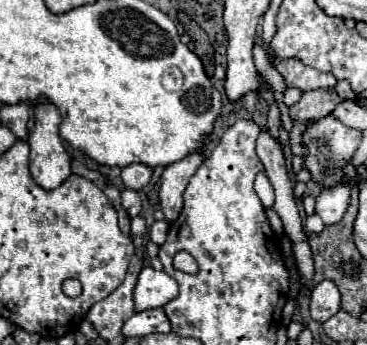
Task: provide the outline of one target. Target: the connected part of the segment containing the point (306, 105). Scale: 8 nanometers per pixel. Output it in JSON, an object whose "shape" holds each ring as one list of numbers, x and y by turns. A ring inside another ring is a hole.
{"shape":[[315,89,303,93,299,103,295,103,289,113,293,119,293,125,297,123,313,123,313,119,323,119,325,115,331,115,331,111,341,103,339,95,333,89]]}

